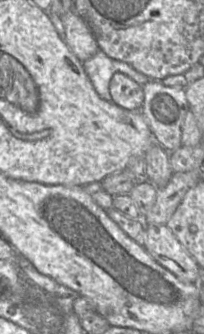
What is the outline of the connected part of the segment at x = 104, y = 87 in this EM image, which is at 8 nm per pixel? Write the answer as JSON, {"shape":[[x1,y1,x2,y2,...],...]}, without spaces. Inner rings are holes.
{"shape":[[100,49,83,65,95,90,105,100,111,100,109,86,115,73,124,73,142,86,150,81,149,77,136,71,128,63,112,59]]}

